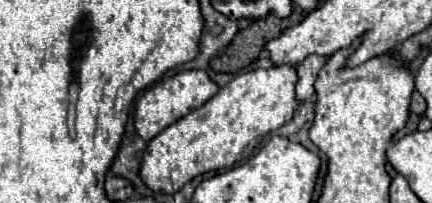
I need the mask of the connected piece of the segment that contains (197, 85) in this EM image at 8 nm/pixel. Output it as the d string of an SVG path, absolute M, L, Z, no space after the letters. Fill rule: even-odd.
M187 70L187 72L179 72L167 80L161 80L157 84L153 84L151 88L147 88L135 102L135 114L133 114L133 126L137 130L137 134L149 142L151 138L155 138L161 130L165 130L167 126L171 126L173 122L177 122L179 118L187 116L191 110L199 108L201 104L205 104L215 92L217 92L217 84L211 82L211 78L203 72L203 70Z

